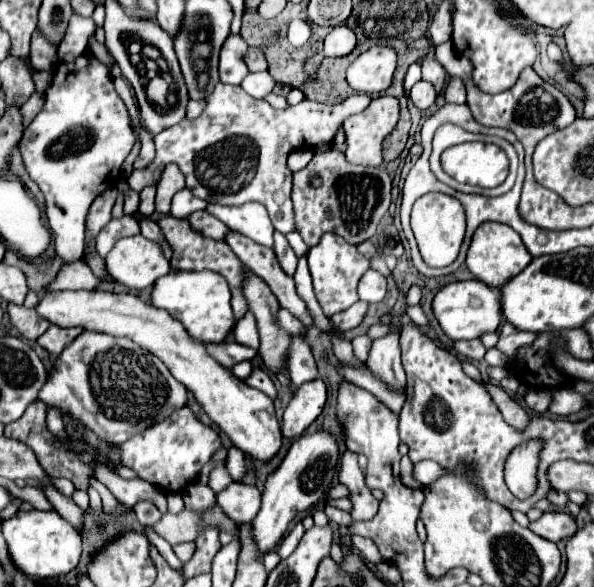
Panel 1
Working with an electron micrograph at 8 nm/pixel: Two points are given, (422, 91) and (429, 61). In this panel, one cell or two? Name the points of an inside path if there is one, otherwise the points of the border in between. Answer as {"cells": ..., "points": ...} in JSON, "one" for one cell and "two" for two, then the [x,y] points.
{"cells":"two","points":[[421,79],[427,80],[429,83],[434,84],[438,94]]}

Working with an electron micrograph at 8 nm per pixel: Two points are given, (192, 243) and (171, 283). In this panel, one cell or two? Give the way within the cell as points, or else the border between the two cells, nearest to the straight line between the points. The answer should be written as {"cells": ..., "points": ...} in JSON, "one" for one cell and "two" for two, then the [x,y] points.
{"cells":"two","points":[[171,269],[188,272],[199,272],[208,269],[221,274],[228,283],[231,292],[232,310],[237,321]]}

